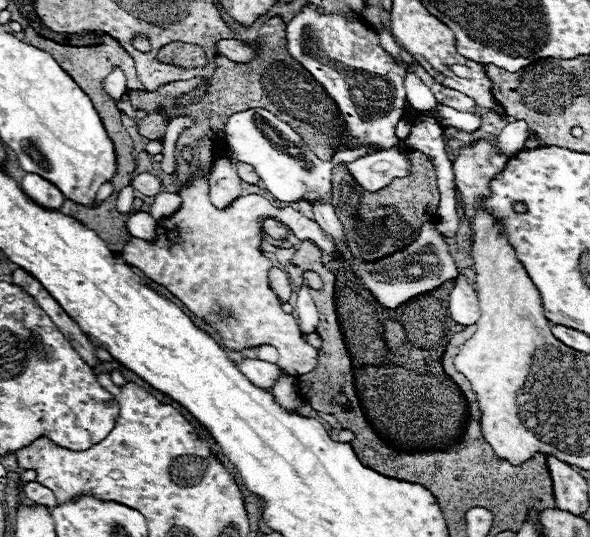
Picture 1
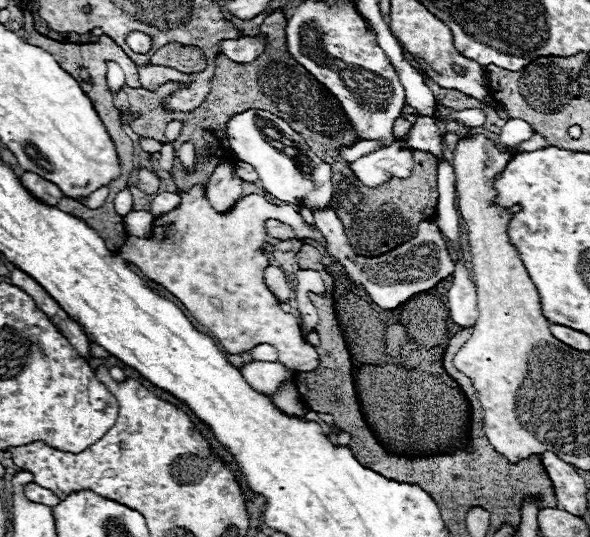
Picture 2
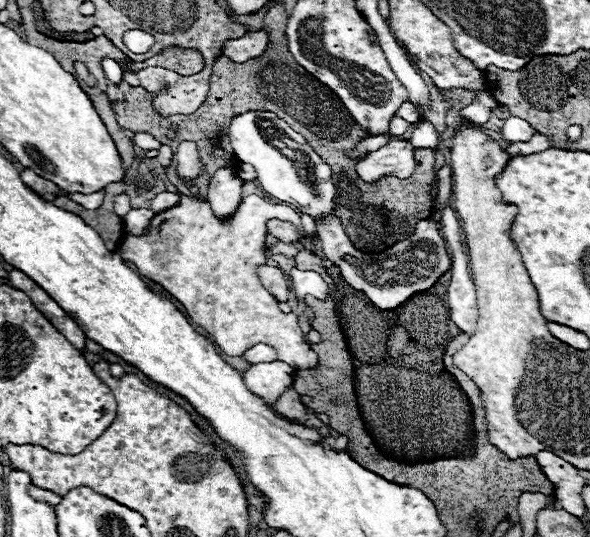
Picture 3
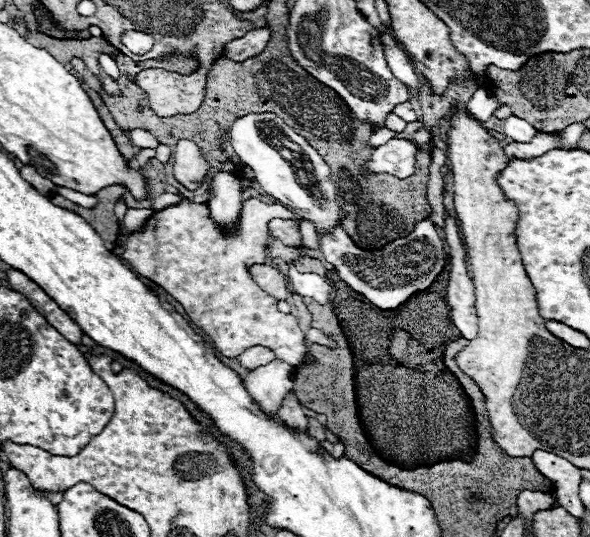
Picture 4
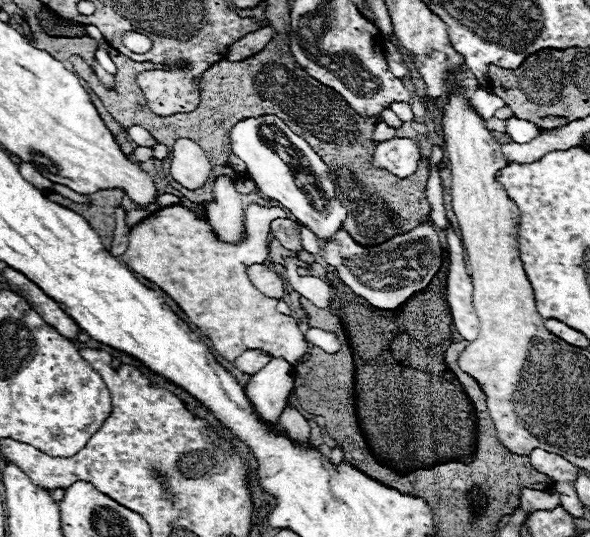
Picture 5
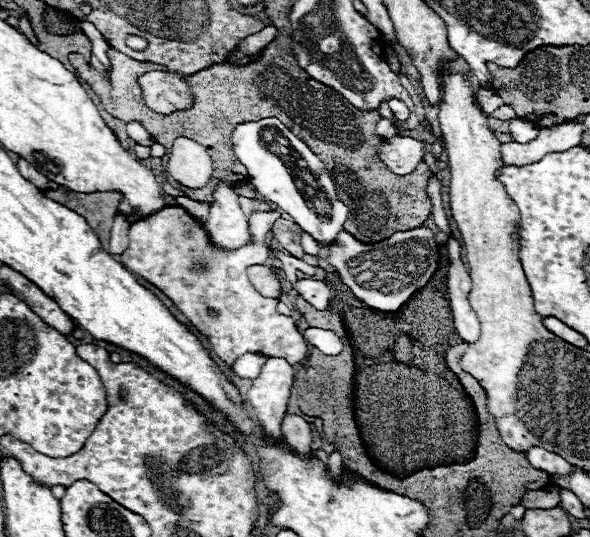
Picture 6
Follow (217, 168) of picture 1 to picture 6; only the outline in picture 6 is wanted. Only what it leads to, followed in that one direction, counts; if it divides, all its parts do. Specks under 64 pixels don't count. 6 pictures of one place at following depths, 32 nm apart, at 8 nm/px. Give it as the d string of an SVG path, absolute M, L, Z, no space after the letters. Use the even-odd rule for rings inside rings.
M218 182L214 198L216 200L212 202L212 214L206 222L212 242L222 248L240 248L240 244L246 244L250 240L246 214L238 202L240 196L234 192L234 186Z

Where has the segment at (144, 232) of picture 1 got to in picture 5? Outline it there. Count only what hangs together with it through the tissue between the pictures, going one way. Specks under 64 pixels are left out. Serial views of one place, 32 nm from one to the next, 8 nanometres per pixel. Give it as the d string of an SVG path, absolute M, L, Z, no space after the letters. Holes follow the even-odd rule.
M130 210L130 212L126 212L126 224L128 224L128 228L134 228L148 216L150 216L150 212L146 212L146 210Z

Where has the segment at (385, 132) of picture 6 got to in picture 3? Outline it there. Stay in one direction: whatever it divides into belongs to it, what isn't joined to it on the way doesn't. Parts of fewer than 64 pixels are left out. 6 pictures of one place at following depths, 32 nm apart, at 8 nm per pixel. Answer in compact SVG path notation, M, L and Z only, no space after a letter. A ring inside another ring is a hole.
M376 136L376 138L366 138L366 140L362 140L354 150L348 150L346 152L346 156L348 158L358 158L358 156L362 156L364 152L374 152L376 148L382 148L384 144L386 144L386 136Z

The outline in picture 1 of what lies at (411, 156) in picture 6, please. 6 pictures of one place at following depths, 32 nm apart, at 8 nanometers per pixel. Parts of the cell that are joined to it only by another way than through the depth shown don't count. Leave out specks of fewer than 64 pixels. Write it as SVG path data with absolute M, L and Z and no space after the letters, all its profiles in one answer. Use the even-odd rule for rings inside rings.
M396 146L384 152L372 152L360 156L354 162L346 164L350 176L368 192L378 192L386 188L394 178L408 176L408 150L406 146Z

